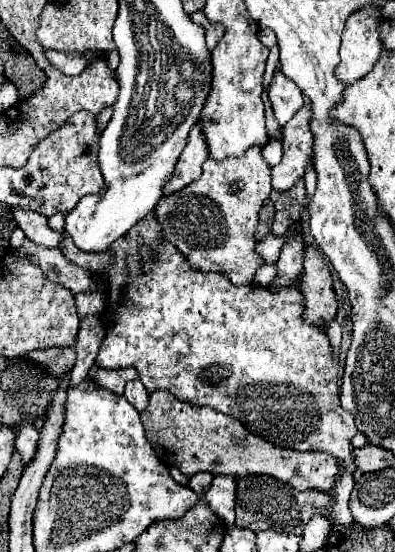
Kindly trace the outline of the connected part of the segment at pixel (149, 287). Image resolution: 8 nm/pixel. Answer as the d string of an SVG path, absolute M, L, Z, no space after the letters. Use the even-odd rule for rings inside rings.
M150 212L150 216L146 216L146 220L142 220L142 224L138 224L138 228L132 228L126 236L122 236L122 240L116 240L112 244L112 260L110 266L102 268L102 272L98 272L96 276L104 282L106 290L104 290L104 296L106 296L106 310L100 314L100 322L104 326L104 338L102 338L102 344L98 348L98 354L96 354L96 360L94 360L94 366L96 368L126 368L126 366L134 366L138 370L138 378L140 382L146 386L146 390L154 392L154 390L168 390L172 392L178 400L186 400L186 402L192 402L196 406L210 406L218 412L224 412L228 416L234 416L238 418L246 430L250 430L252 434L276 444L276 446L282 446L282 448L290 448L290 450L320 450L320 452L328 452L330 456L334 456L340 464L340 478L336 480L334 484L334 490L330 492L332 496L332 504L326 508L328 510L328 516L334 524L342 524L342 526L350 526L354 522L354 518L350 516L350 510L348 510L348 498L350 498L350 488L354 486L354 474L350 470L352 464L352 456L350 456L350 440L354 438L354 434L358 432L356 426L354 426L354 416L346 410L342 410L340 406L340 400L338 400L338 364L332 362L332 352L330 352L330 342L328 342L328 336L314 328L312 324L306 324L302 320L302 308L304 308L304 302L302 302L302 294L298 292L296 286L290 286L290 288L280 288L276 292L272 292L270 288L266 286L258 286L258 284L248 284L248 286L234 286L230 282L230 278L222 272L200 272L200 270L194 270L190 266L190 262L182 256L182 252L178 248L174 248L174 244L170 244L166 240L166 236L162 234L162 224L158 222L156 214ZM140 246L148 246L152 248L152 256L142 256L142 250Z

